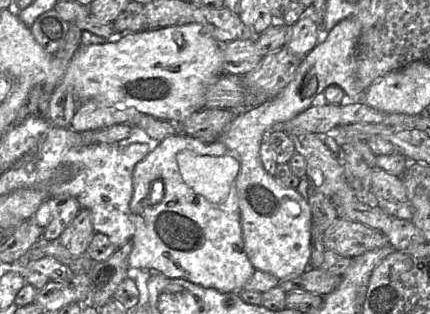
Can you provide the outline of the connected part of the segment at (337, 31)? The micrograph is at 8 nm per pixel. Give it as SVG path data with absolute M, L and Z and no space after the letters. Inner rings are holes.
M355 16L340 21L328 32L326 39L316 45L303 58L294 78L277 96L259 105L238 111L228 129L217 140L222 142L240 162L236 189L239 199L244 246L248 259L256 270L267 272L279 280L300 276L309 268L312 213L307 201L303 199L296 189L285 187L273 175L266 172L260 158L260 147L263 141L265 141L267 131L274 124L288 121L312 105L318 104L317 101L322 99L322 92L331 84L337 84L344 90L347 98L346 102L362 102L364 90L361 90L357 80L355 57L360 31L361 23Z

